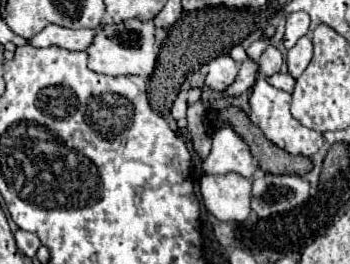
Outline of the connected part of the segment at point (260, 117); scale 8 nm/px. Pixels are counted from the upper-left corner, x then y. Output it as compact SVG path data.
M257 73L257 79L255 79L255 85L251 87L251 95L249 95L249 119L253 125L257 125L263 135L273 143L277 145L279 149L285 149L287 153L291 155L303 155L303 157L311 157L313 153L317 153L323 146L323 135L313 131L313 129L307 129L303 127L297 119L293 119L293 115L289 113L289 105L291 105L291 95L281 91L281 89L275 89L267 83L267 77Z

